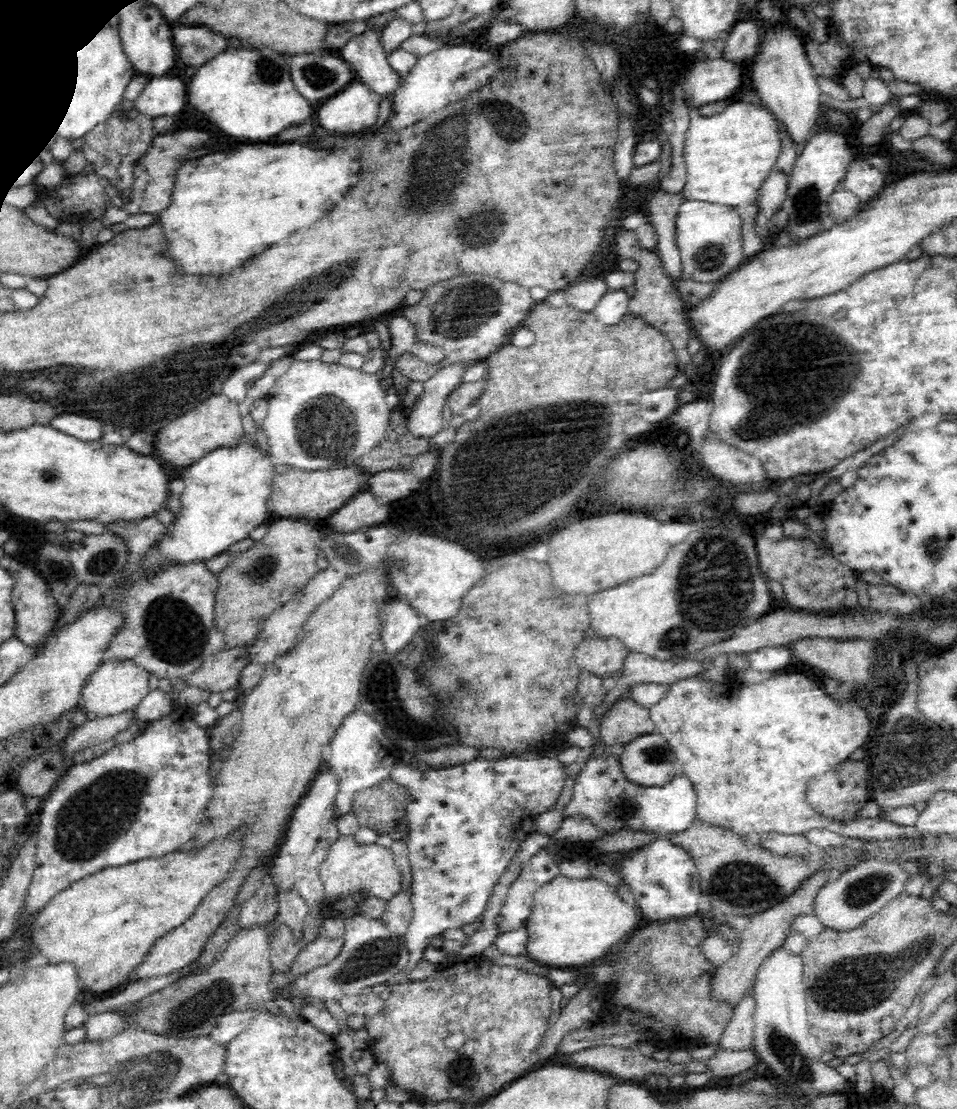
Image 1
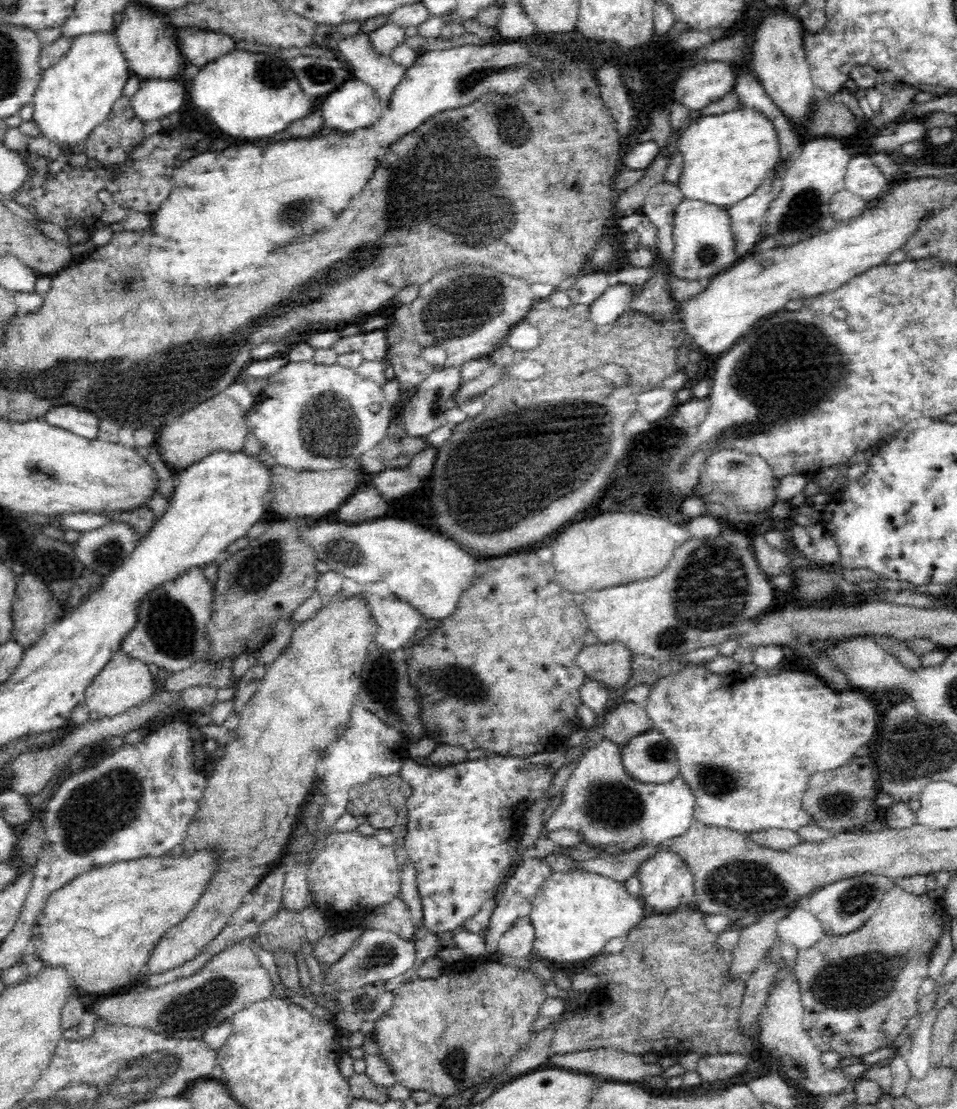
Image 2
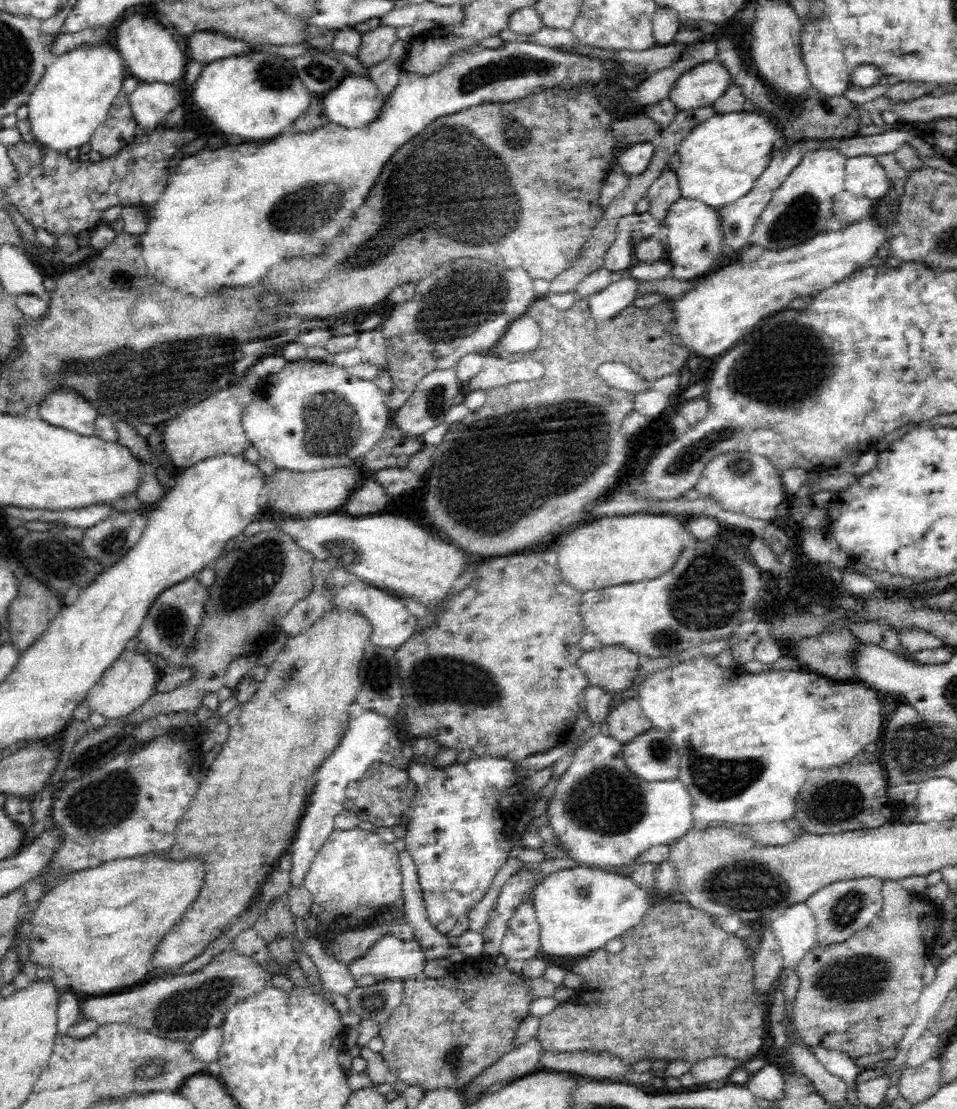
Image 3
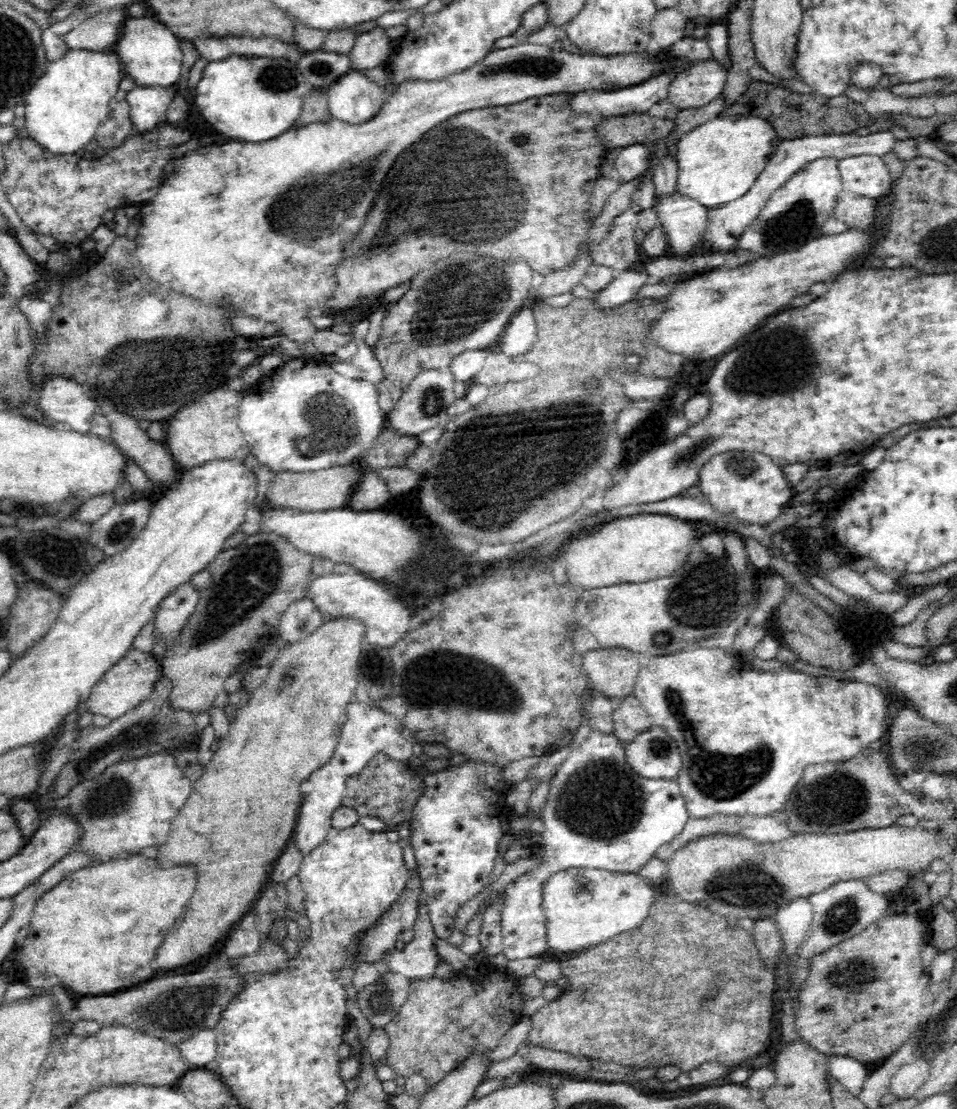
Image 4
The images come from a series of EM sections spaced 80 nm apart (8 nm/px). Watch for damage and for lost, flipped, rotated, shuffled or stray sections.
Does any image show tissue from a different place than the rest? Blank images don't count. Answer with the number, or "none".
none

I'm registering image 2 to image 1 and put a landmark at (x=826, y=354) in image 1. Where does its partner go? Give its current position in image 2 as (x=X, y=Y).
(x=826, y=354)

